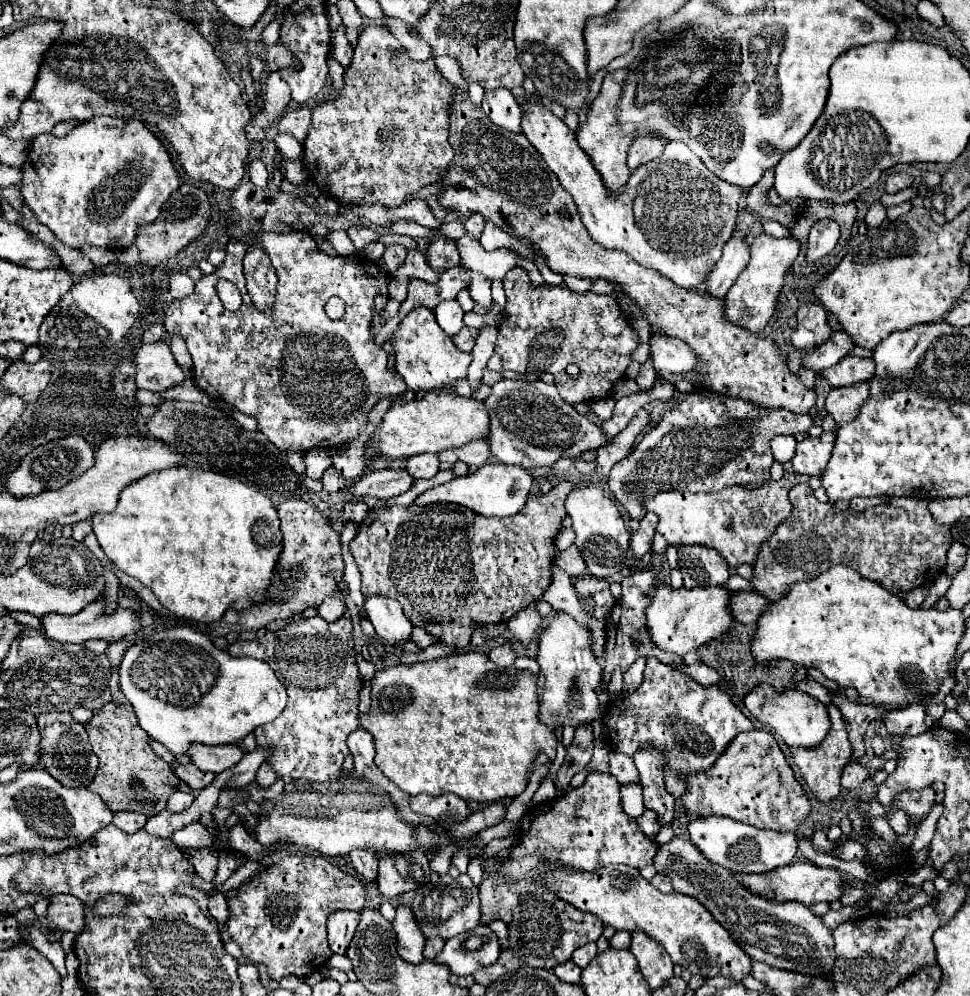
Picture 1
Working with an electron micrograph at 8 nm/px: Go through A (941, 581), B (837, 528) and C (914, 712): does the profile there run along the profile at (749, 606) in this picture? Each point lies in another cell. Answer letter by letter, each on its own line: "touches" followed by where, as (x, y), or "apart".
A: apart
B: touches (762, 595)
C: apart

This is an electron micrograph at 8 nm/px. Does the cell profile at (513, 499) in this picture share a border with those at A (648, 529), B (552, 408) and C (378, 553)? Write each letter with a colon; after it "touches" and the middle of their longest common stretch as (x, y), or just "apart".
A: apart
B: touches (510, 464)
C: touches (464, 507)

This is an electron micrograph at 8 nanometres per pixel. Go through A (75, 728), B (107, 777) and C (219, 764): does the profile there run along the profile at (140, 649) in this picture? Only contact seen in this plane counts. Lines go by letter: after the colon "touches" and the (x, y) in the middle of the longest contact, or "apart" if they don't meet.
A: apart
B: touches (138, 722)
C: touches (211, 745)

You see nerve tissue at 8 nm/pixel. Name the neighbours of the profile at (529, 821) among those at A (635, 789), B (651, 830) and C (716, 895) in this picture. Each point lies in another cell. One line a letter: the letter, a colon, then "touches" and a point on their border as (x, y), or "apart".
A: touches (621, 804)
B: touches (641, 830)
C: touches (655, 855)

